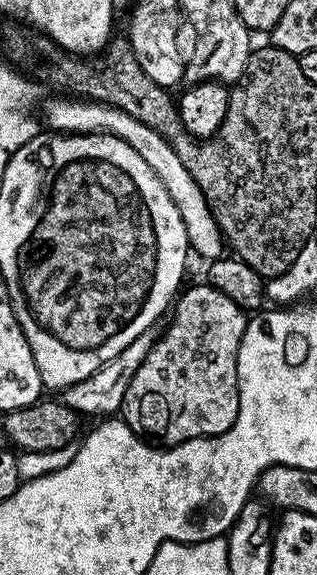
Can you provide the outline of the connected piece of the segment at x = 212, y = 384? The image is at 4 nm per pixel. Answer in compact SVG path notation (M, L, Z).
M208 282L187 288L176 297L165 332L163 328L157 337L157 343L147 358L143 358L143 366L135 370L135 378L131 378L131 383L127 386L119 413L120 419L131 426L136 436L161 446L223 434L231 430L239 414L238 348L249 321L247 313L244 308L235 306L227 294L219 294L219 290L215 290Z

